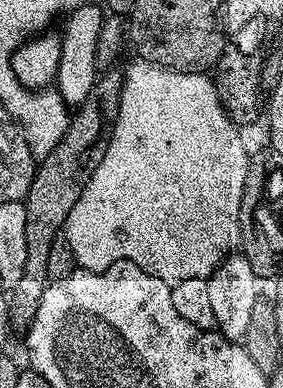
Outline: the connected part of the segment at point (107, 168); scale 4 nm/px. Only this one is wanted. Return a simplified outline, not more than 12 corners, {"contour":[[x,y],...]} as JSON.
{"contour":[[140,58],[63,229],[170,286],[240,245],[251,156],[200,72]]}

